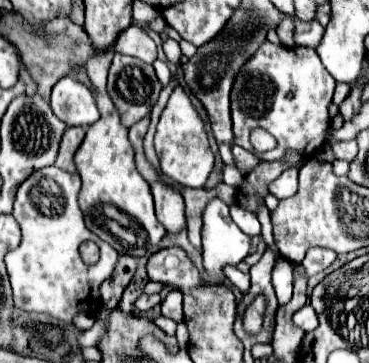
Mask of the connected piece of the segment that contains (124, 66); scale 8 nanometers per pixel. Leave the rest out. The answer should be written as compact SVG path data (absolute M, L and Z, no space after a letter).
M122 53L114 55L114 61L112 61L112 67L108 73L108 95L114 101L124 127L130 127L130 125L138 123L142 117L150 115L152 107L158 101L160 91L162 91L162 85L158 81L152 65L148 65L136 57L130 57L130 55L122 55Z

